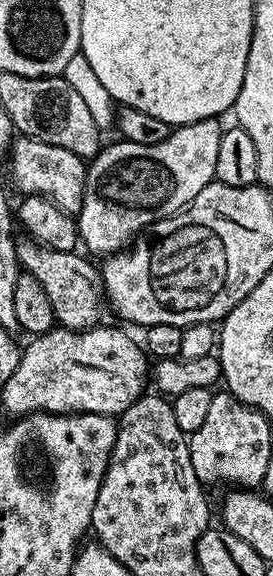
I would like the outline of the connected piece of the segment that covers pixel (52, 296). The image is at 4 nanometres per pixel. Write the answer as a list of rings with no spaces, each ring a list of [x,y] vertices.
[[[28,237],[18,238],[16,244],[17,259],[27,274],[35,277],[35,281],[39,281],[39,285],[43,285],[43,289],[51,301],[53,318],[60,326],[72,331],[85,331],[102,322],[101,314],[107,311],[105,285],[101,282],[98,264],[96,262],[93,264],[92,258],[77,251],[51,249]]]

